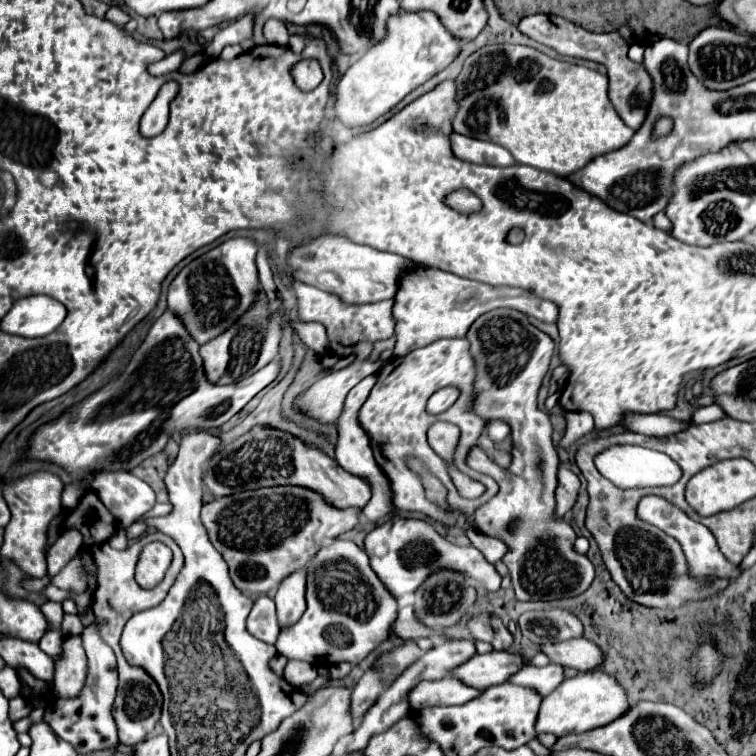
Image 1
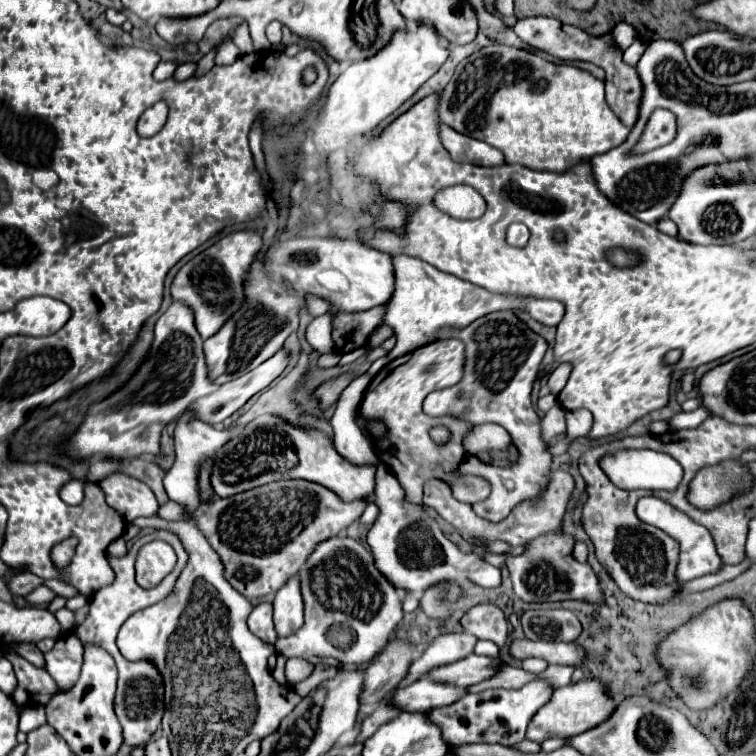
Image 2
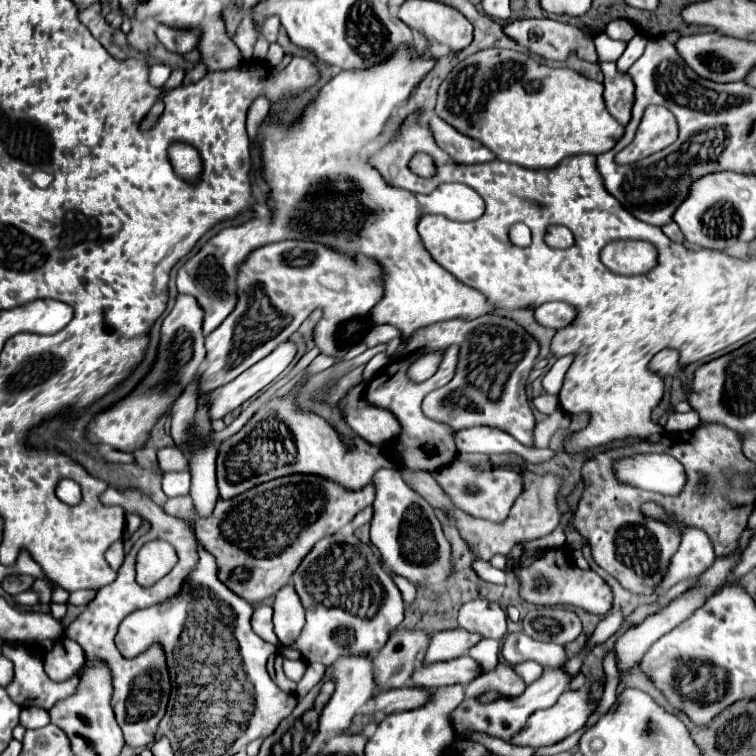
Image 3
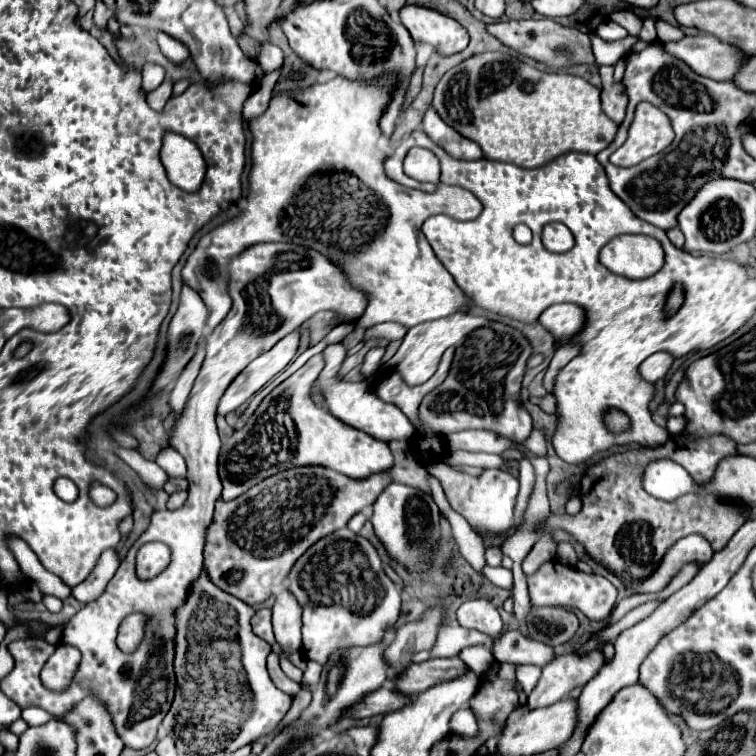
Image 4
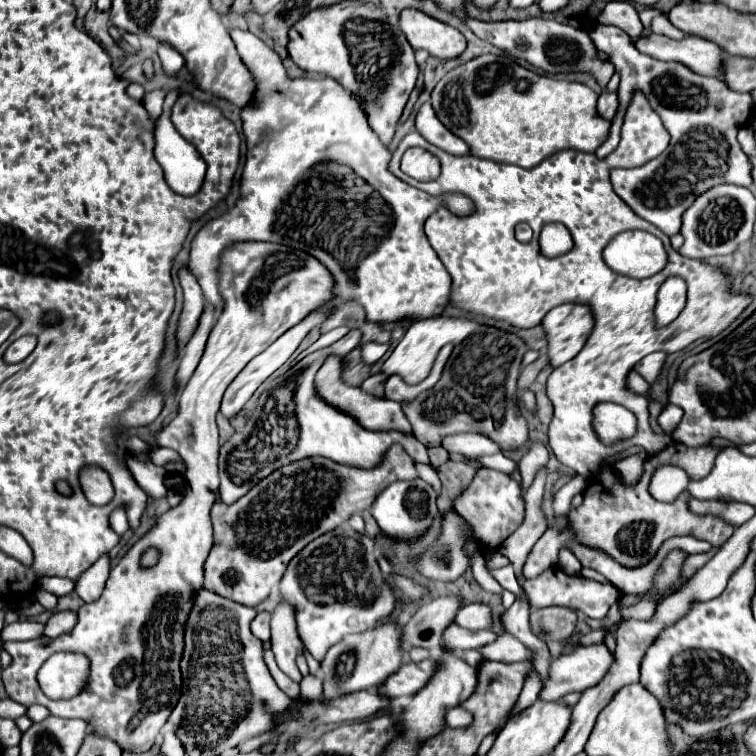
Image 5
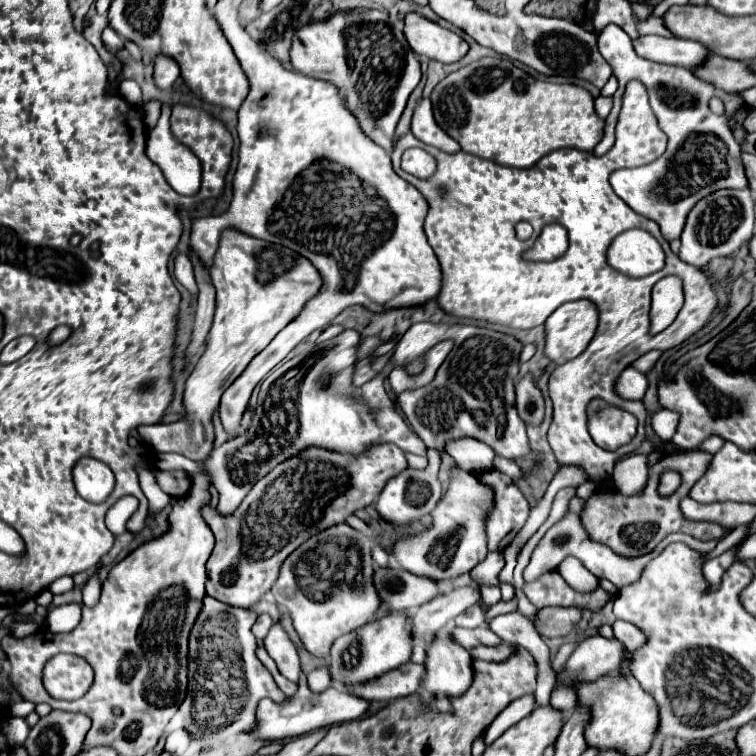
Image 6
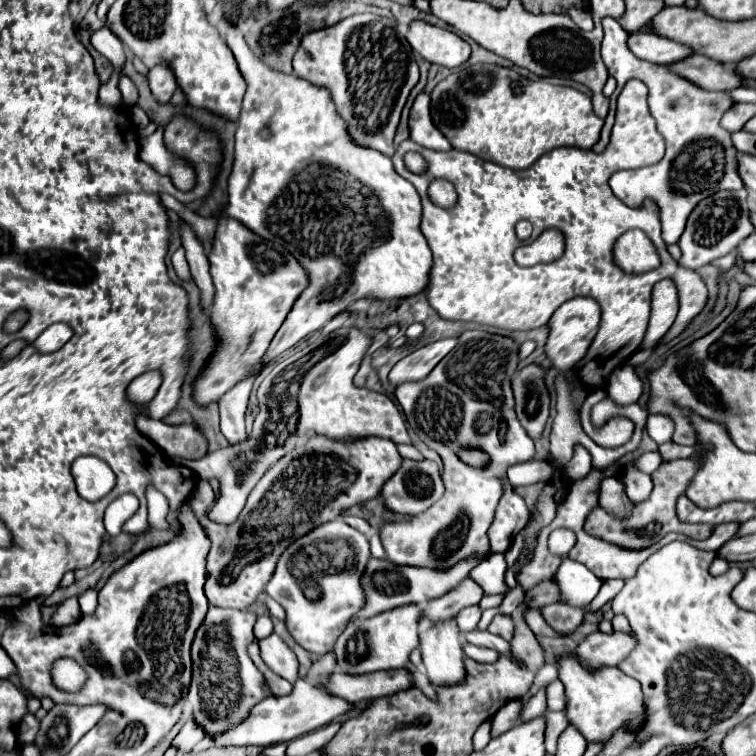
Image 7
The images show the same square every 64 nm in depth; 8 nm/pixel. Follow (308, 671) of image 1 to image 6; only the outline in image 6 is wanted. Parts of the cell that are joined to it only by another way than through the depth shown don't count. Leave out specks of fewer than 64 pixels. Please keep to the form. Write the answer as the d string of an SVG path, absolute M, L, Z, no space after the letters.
M274 624L268 636L264 638L264 648L268 656L276 662L282 676L286 676L292 682L298 682L300 678L300 660L296 652L296 644L290 640L282 624Z

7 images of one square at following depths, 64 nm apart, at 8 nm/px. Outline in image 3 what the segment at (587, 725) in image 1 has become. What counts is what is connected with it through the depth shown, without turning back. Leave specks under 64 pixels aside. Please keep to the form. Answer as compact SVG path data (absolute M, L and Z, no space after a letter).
M566 690L564 696L560 696L560 700L552 708L544 708L540 712L534 712L528 718L528 724L510 740L510 744L514 744L514 746L530 746L530 748L552 746L552 744L568 738L576 730L580 730L586 724L586 720L590 718L590 714L594 710L596 710L596 706L590 704L590 700L588 700L588 696L586 696L584 690L578 690L578 692Z

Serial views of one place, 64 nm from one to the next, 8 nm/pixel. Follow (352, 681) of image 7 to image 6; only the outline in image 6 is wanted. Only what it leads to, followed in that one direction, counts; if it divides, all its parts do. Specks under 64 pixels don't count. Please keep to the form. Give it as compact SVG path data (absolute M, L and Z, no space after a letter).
M408 662L392 672L386 672L384 676L378 676L376 680L368 680L368 684L352 686L350 692L368 702L370 700L388 702L416 692L422 678L424 678L424 666Z

